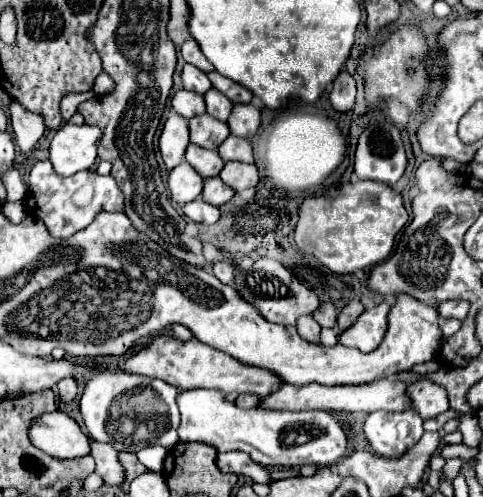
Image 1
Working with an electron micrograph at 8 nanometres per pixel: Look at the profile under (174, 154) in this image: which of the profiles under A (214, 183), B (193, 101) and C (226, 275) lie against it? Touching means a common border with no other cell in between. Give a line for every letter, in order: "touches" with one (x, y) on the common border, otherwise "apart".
A: apart
B: touches (180, 114)
C: apart

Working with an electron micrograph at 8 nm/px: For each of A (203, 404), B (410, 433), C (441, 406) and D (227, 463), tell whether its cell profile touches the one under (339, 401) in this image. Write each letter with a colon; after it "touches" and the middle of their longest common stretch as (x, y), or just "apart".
A: touches (294, 411)
B: touches (388, 410)
C: touches (406, 396)
D: apart

